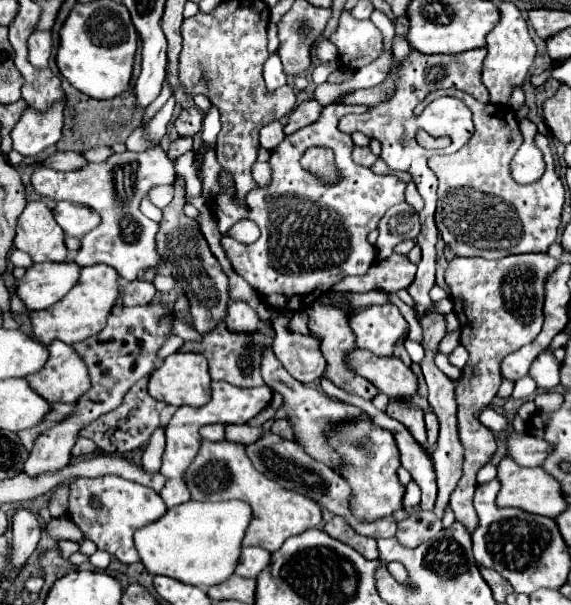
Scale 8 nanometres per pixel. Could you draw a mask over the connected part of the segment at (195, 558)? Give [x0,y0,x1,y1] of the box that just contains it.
[134,501,252,587]

